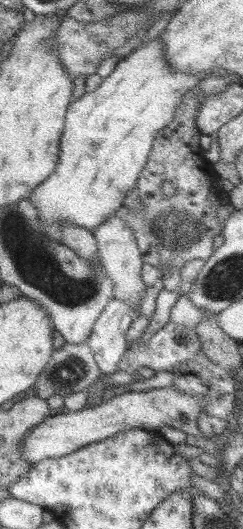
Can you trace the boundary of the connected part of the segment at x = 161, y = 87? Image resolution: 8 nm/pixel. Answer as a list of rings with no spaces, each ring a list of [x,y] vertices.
[[[158,37],[135,48],[124,59],[118,61],[117,67],[102,79],[100,85],[91,92],[85,92],[73,100],[64,116],[64,125],[59,138],[59,156],[54,171],[32,189],[28,201],[36,208],[42,222],[42,232],[48,240],[60,242],[58,226],[68,222],[82,227],[92,233],[98,224],[104,222],[122,207],[126,192],[135,189],[136,179],[146,163],[153,139],[160,129],[172,121],[172,113],[187,91],[198,85],[202,79],[217,76],[222,78],[227,73],[212,69],[195,75],[185,75],[171,71],[165,61],[162,45]]]

